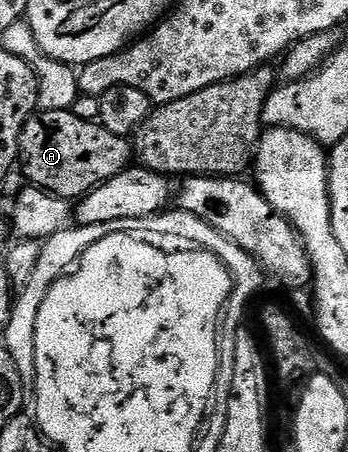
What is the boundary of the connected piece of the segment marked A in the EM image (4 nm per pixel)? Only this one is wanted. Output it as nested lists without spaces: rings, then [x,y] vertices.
[[[40,110],[28,118],[22,128],[20,137],[19,165],[24,165],[27,181],[39,190],[47,190],[59,198],[79,200],[96,186],[101,186],[110,176],[118,176],[134,158],[134,146],[128,138],[114,136],[114,132],[106,132],[99,121],[87,122],[74,116],[71,110]]]

